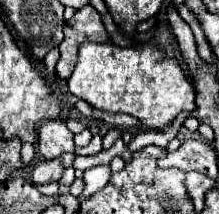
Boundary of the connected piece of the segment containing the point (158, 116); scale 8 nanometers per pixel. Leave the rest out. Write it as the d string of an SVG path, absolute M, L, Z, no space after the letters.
M155 26L153 36L143 46L137 46L137 48L121 48L121 46L115 46L111 42L107 42L107 44L85 42L79 50L79 62L75 66L75 72L67 80L69 92L73 96L85 100L93 108L99 108L99 110L105 110L111 114L123 112L123 114L135 116L147 128L163 130L165 126L171 124L171 120L179 112L193 112L195 110L195 90L189 84L187 76L183 74L174 51L173 55L165 55L165 50L171 44L173 44L173 34L171 34L169 26Z

